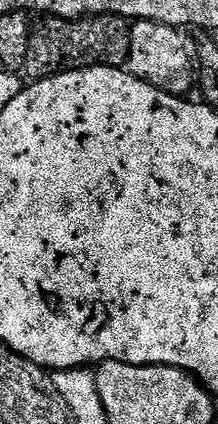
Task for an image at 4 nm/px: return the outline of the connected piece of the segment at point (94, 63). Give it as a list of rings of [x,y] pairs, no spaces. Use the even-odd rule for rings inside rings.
[[[44,16],[34,21],[29,38],[29,54],[25,65],[26,75],[31,75],[32,81],[44,80],[62,72],[75,72],[78,68],[123,68],[129,58],[129,38],[131,37],[131,24],[121,16],[85,16],[82,20],[66,20],[60,16]]]

